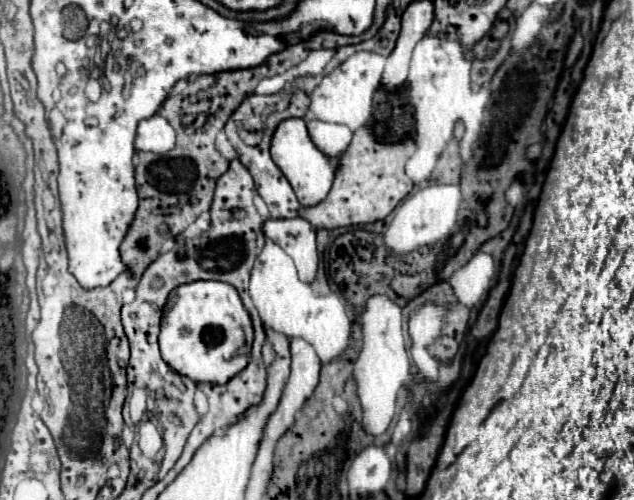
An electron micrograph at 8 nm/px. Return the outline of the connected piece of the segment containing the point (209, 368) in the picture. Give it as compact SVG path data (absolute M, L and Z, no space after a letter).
M193 281L171 291L163 309L159 347L163 361L195 383L223 385L251 359L253 327L239 293L229 283Z

